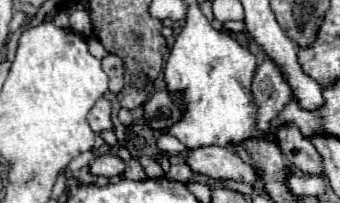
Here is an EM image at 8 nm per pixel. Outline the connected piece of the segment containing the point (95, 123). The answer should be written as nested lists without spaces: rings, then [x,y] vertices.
[[[101,98],[95,102],[95,106],[89,112],[89,126],[95,134],[101,134],[105,130],[113,130],[113,120],[111,120],[111,104]]]

